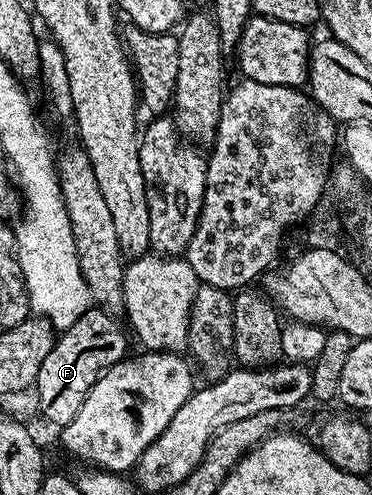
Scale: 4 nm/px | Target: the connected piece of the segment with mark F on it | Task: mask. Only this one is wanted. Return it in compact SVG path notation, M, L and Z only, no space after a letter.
M92 307L85 315L81 315L81 319L77 319L77 323L73 323L73 327L62 330L53 351L45 355L45 363L41 363L39 378L36 379L33 389L34 392L39 392L40 411L56 427L68 425L73 415L81 411L81 403L85 403L85 395L89 395L93 383L97 383L99 376L128 356L128 334L121 321L120 325L115 315L106 308Z

